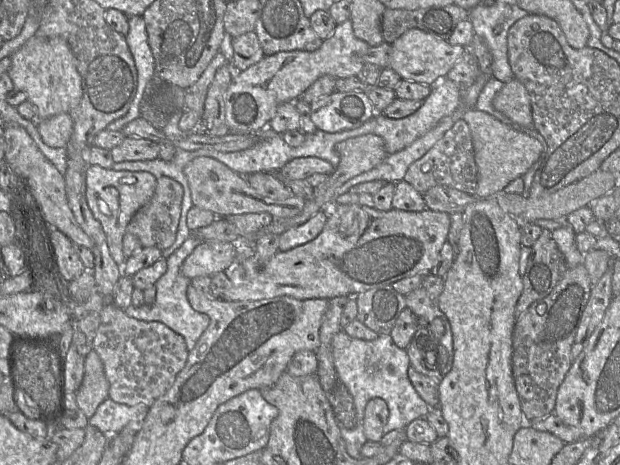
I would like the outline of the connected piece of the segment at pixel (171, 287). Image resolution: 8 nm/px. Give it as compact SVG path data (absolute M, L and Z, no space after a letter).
M196 235L188 237L183 245L176 250L167 260L167 270L156 283L156 299L152 305L142 305L135 307L130 305L124 312L127 316L141 321L157 321L165 324L171 330L181 335L185 342L188 351L190 352L196 345L198 339L206 330L210 323L210 318L204 313L195 311L187 299L187 287L191 283L191 279L185 277L181 272L181 267L185 259L193 252L200 240Z

